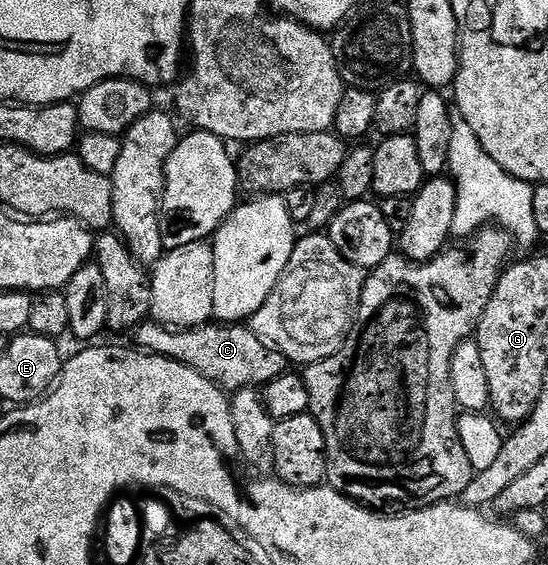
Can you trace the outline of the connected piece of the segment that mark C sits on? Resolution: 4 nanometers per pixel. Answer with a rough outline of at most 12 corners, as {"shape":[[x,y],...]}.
{"shape":[[246,324],[133,331],[145,353],[176,360],[223,392],[287,373]]}

